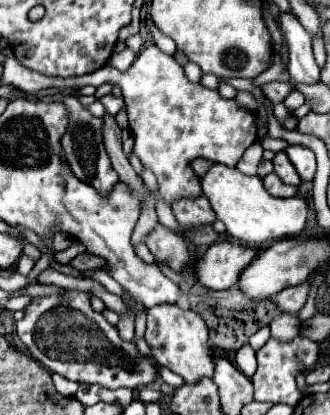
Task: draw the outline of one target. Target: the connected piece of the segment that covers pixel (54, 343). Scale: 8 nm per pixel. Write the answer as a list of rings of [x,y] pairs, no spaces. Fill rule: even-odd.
[[[65,291],[63,297],[37,297],[25,309],[25,317],[17,321],[17,337],[31,357],[45,369],[71,381],[99,383],[109,389],[149,387],[161,365],[139,357],[139,349],[119,337],[119,331],[89,303],[89,293]]]

